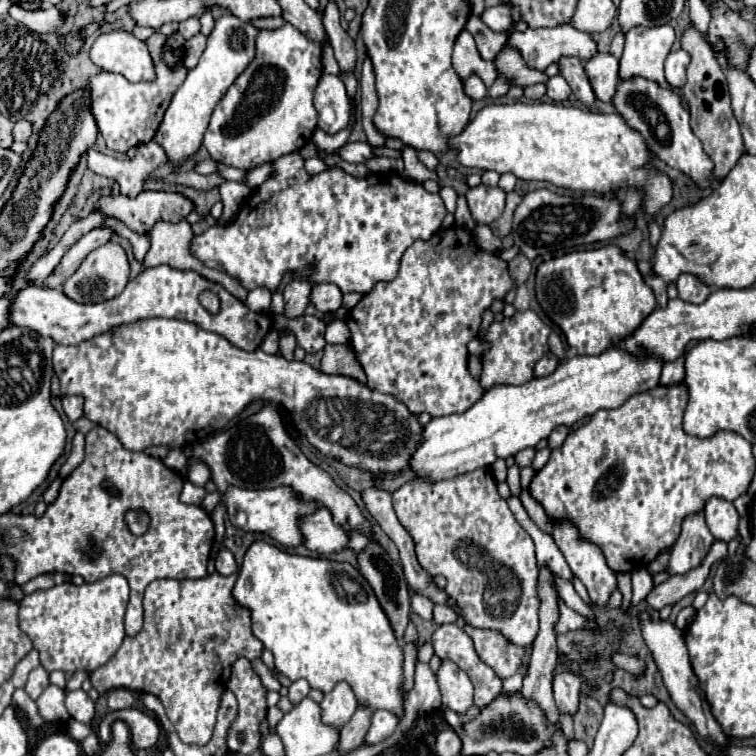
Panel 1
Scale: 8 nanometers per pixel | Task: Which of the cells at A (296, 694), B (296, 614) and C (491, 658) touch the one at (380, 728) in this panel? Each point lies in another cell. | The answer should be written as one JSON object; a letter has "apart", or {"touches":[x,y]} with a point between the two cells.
{"A":"apart","B":{"touches":[389,710]},"C":"apart"}

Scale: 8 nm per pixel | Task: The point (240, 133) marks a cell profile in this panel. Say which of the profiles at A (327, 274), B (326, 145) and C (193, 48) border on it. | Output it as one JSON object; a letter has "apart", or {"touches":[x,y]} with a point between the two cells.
{"A":{"touches":[284,154]},"B":{"touches":[313,133]},"C":"apart"}

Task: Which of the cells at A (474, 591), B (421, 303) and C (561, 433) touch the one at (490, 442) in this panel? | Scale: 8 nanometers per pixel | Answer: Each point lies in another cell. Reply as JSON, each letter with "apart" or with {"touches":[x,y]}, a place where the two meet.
{"A":{"touches":[450,477]},"B":{"touches":[460,413]},"C":{"touches":[556,427]}}

